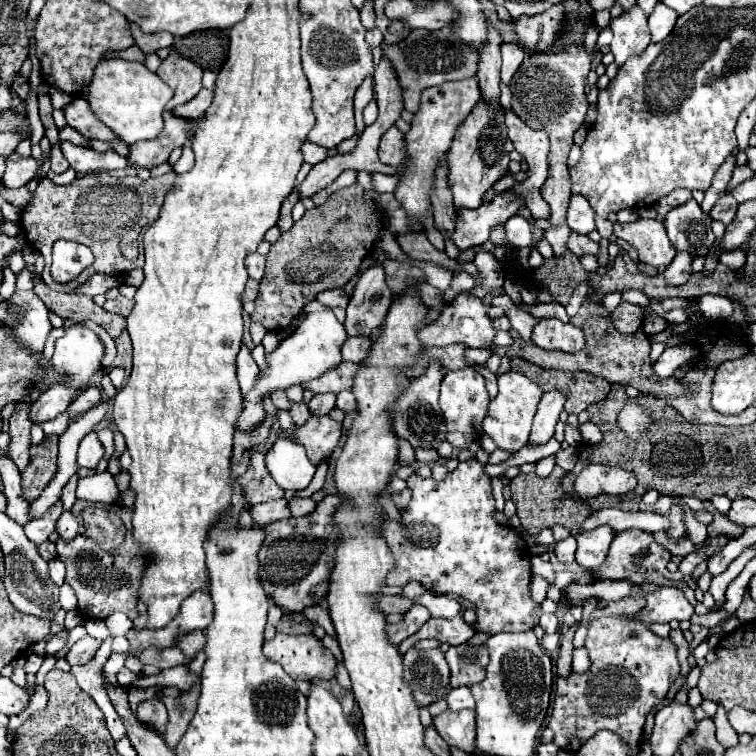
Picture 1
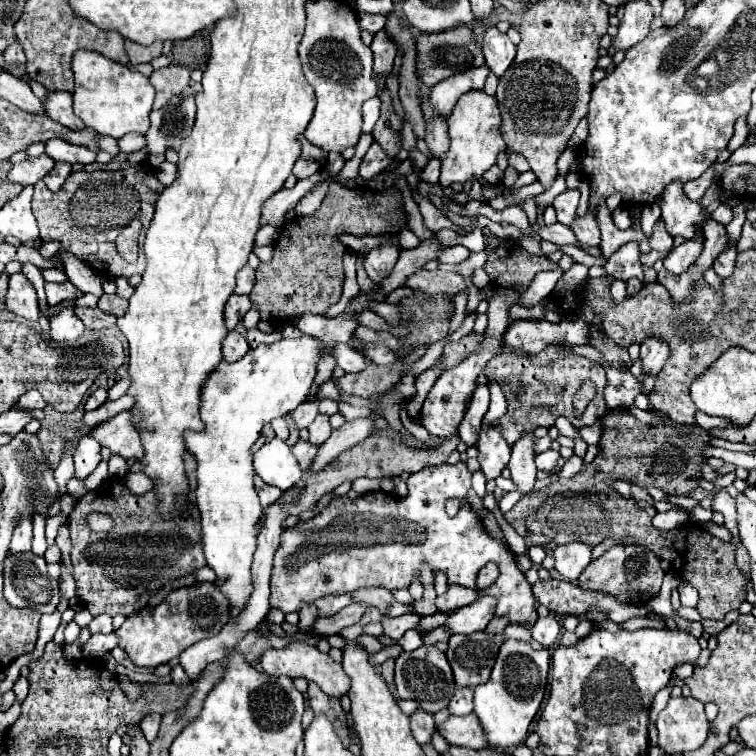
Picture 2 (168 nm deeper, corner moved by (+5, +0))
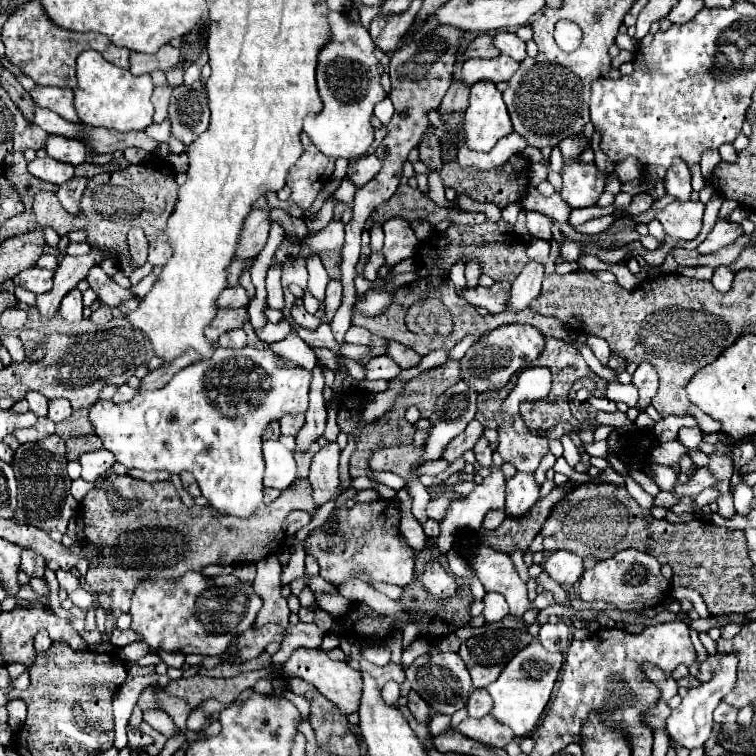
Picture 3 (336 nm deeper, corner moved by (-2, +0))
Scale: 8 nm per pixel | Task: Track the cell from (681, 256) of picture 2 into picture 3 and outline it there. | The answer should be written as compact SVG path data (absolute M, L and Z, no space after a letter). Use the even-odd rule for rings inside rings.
M722 220L716 222L716 226L712 228L712 232L706 236L706 240L696 248L698 254L710 254L710 252L718 252L720 248L732 244L738 236L742 236L742 230L738 224Z

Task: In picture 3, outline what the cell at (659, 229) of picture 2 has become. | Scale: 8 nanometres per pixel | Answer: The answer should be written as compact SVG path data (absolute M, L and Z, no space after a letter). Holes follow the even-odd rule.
M672 202L664 210L656 214L656 218L662 222L666 236L676 238L676 240L694 240L698 232L702 230L702 214L704 214L704 204L698 202L686 202L678 204Z

